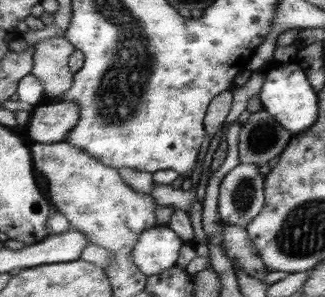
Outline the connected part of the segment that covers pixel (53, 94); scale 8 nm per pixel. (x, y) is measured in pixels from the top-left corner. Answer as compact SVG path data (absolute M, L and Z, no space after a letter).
M66 37L49 38L36 44L36 48L34 48L34 70L32 73L44 84L45 103L60 100L60 97L74 85L75 74L69 65L70 57L74 51L75 46Z

